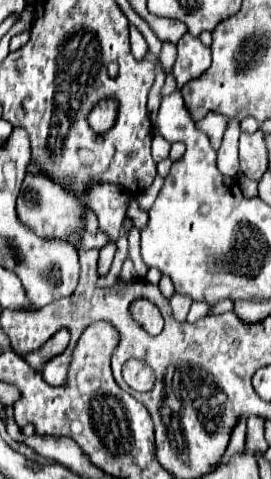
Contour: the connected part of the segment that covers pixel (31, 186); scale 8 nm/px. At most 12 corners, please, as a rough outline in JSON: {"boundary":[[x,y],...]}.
{"boundary":[[24,178],[20,222],[80,248],[84,210],[48,178]]}

